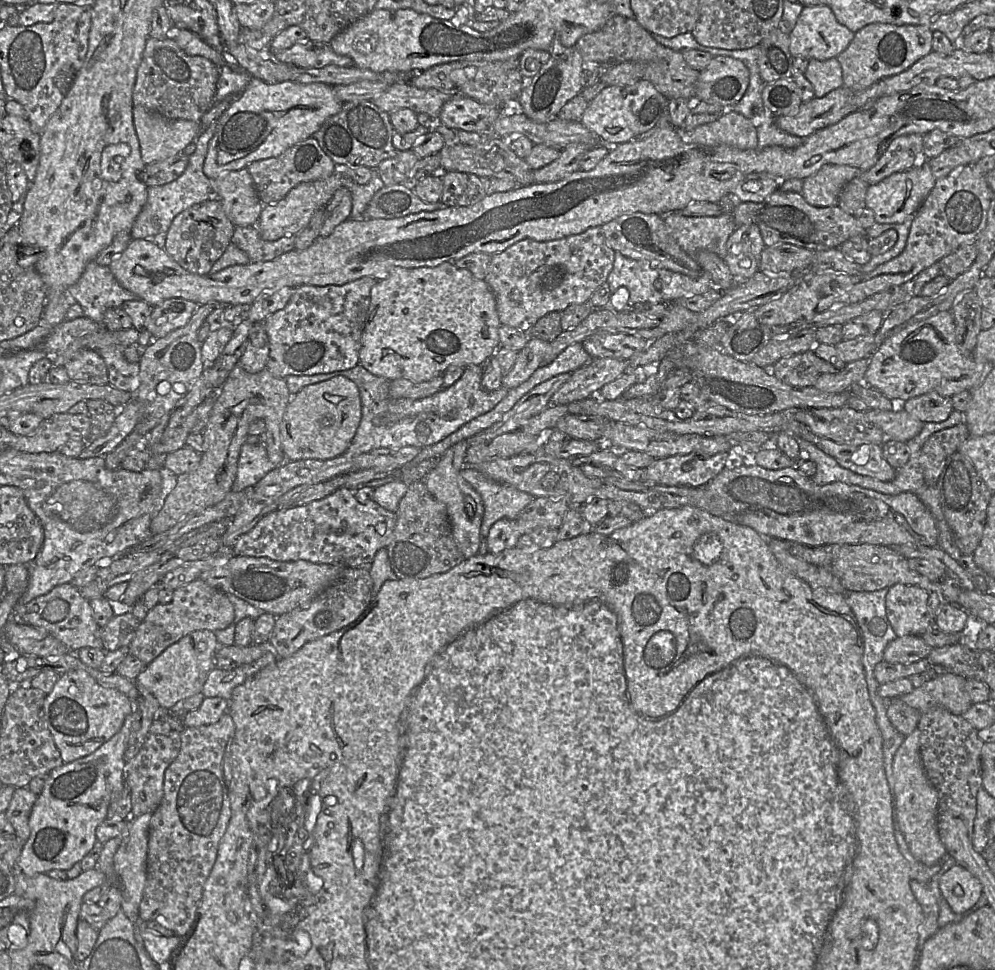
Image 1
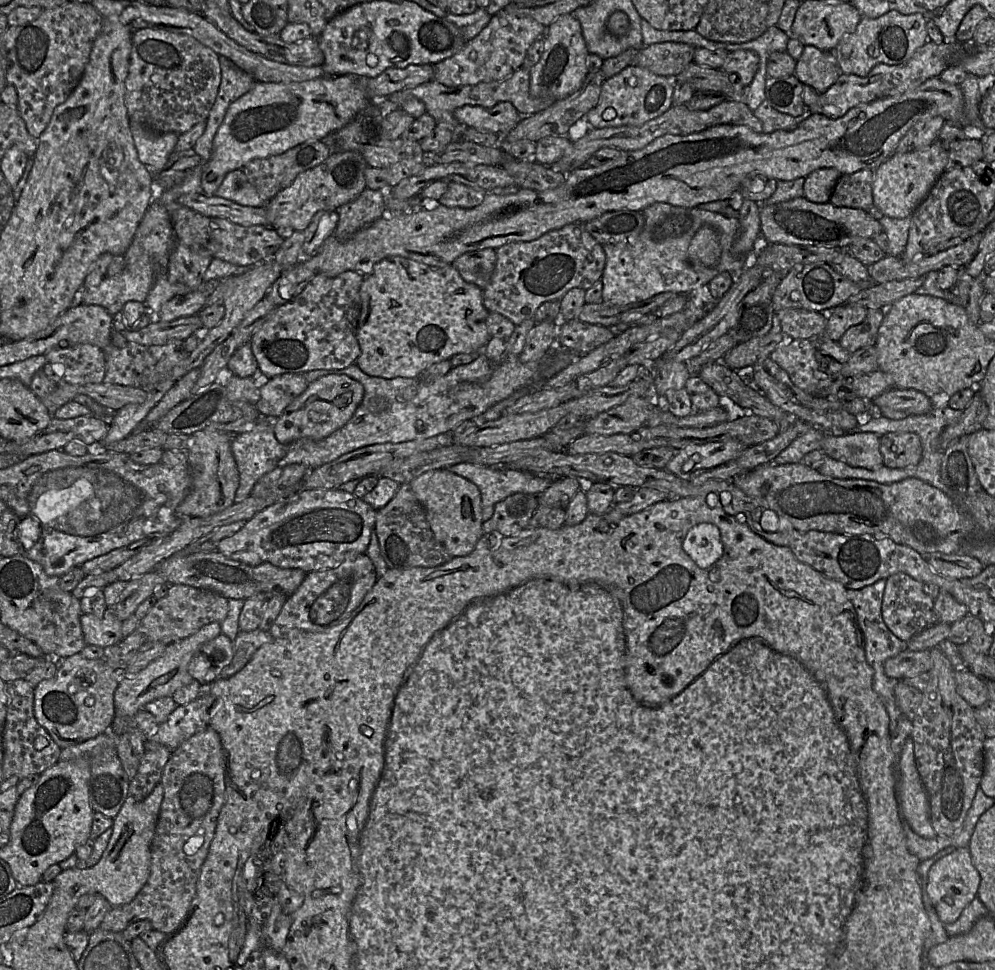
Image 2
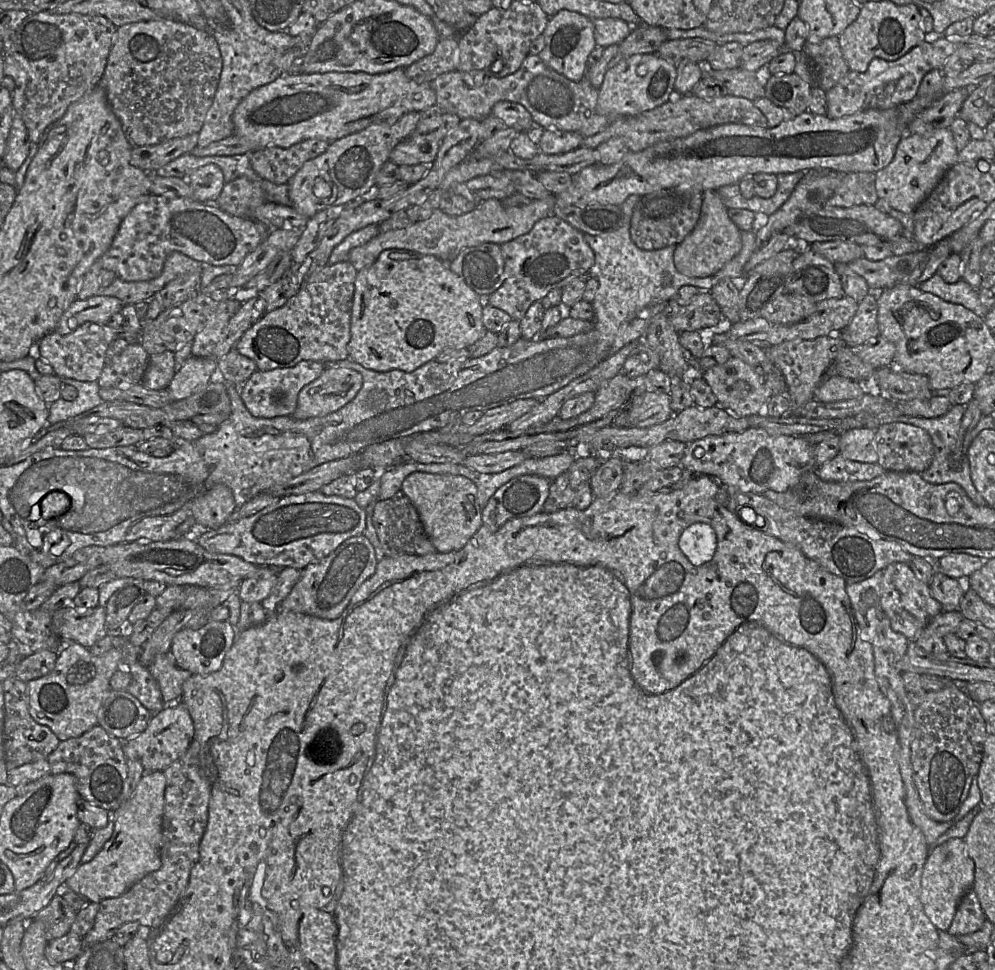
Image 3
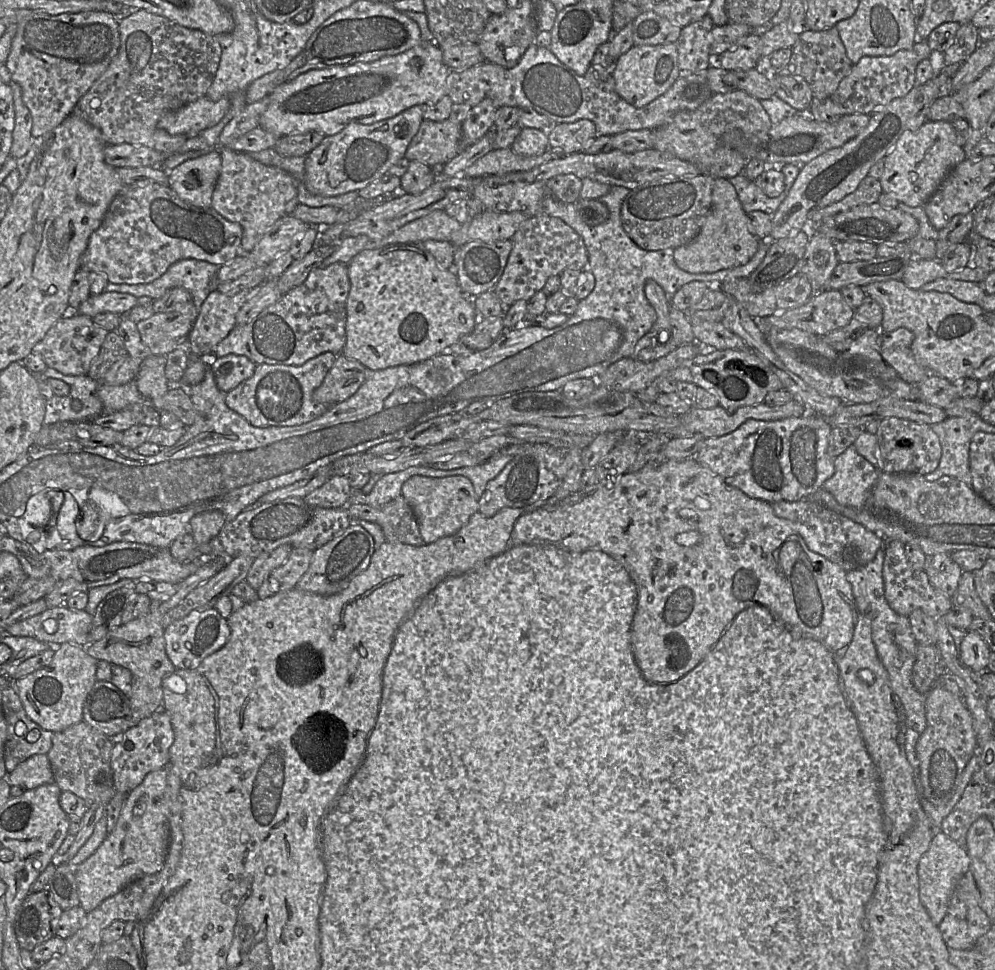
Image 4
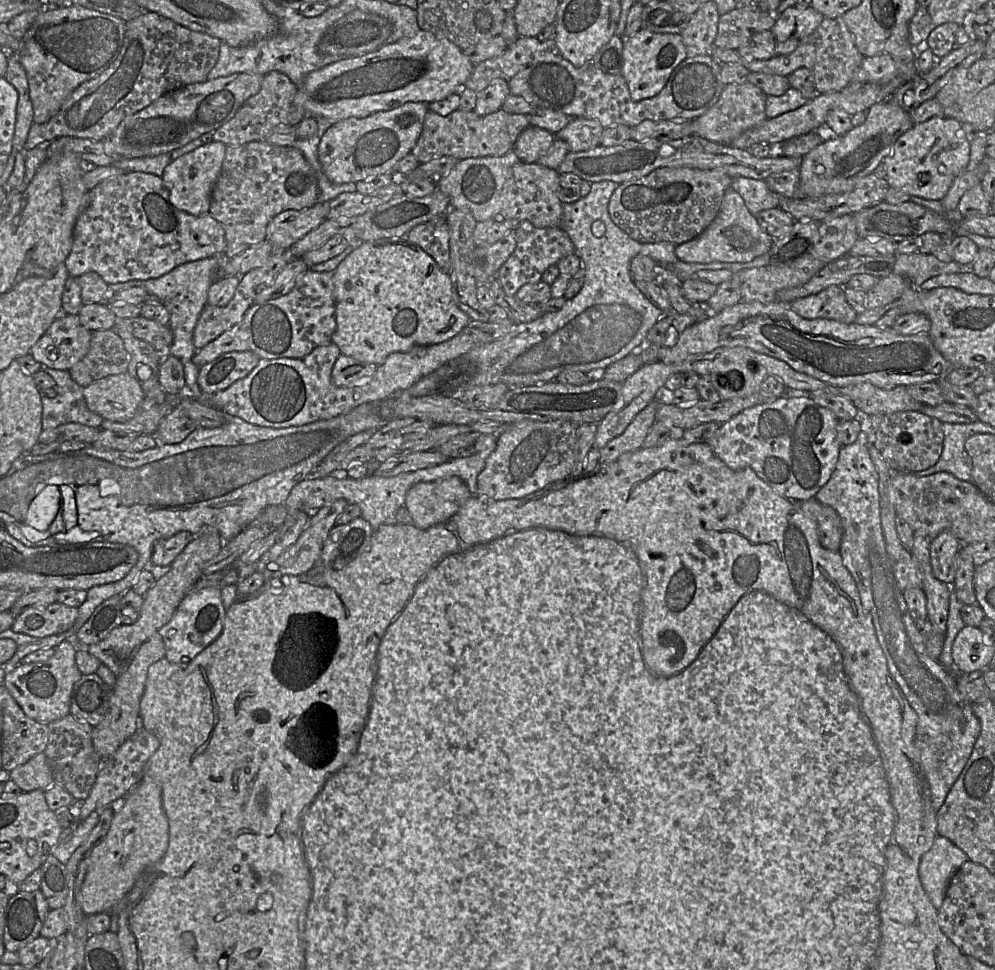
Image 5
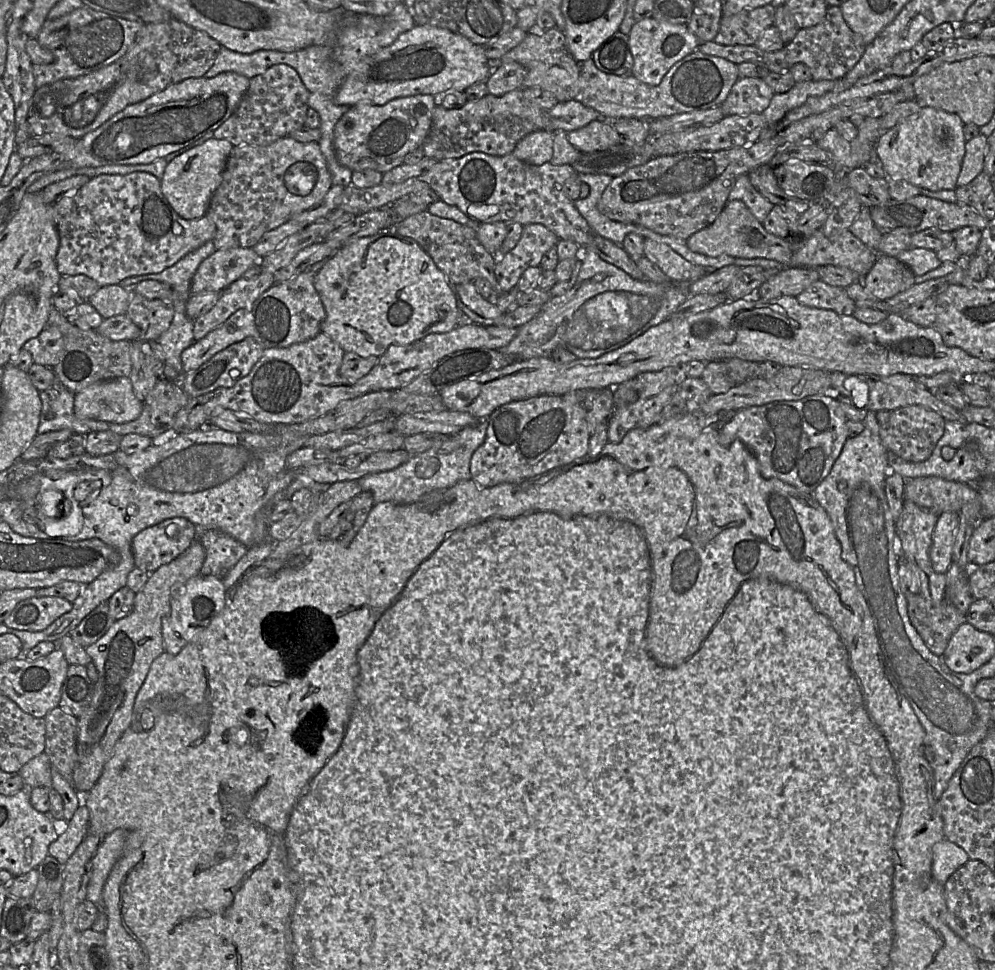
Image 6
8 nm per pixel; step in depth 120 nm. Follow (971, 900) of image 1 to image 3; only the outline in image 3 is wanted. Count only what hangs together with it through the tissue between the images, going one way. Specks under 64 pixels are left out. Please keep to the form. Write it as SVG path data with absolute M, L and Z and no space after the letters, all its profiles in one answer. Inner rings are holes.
M951 838L937 846L927 857L921 878L921 902L932 924L947 931L962 897L973 888L975 865L964 839Z

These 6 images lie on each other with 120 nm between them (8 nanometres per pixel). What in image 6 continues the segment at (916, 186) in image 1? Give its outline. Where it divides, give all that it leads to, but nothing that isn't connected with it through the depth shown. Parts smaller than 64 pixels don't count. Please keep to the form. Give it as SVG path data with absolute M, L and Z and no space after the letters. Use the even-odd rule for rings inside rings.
M924 106L918 113L883 131L875 153L887 179L905 180L931 191L955 190L965 155L963 127L958 115Z

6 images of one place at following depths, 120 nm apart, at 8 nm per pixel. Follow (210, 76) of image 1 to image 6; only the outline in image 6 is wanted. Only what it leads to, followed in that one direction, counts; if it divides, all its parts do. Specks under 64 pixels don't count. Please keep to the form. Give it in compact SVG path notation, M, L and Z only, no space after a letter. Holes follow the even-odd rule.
M175 18L161 23L146 23L129 50L111 65L37 88L25 122L16 128L15 144L44 134L81 138L128 105L141 102L171 84L204 77L215 63L220 48L221 45L205 32Z

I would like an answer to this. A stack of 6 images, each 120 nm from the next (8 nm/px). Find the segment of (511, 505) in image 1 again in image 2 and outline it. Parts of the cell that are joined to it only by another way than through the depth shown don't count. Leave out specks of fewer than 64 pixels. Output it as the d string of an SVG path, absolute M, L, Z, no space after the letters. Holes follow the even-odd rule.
M463 462L447 468L479 488L482 522L492 517L495 505L505 498L516 493L539 495L552 484L552 479L549 477L509 467Z

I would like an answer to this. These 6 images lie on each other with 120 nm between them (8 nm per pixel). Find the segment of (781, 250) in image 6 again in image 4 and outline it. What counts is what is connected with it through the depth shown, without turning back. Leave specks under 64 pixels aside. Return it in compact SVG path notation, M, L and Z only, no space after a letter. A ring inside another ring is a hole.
M716 178L712 202L698 235L688 244L674 249L674 262L689 273L713 273L746 264L757 252L759 238L750 231L747 213L729 179Z

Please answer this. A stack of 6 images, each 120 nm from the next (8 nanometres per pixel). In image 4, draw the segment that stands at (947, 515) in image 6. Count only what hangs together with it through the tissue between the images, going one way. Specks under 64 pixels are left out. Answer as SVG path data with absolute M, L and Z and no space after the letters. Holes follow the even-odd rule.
M942 552L932 556L926 556L924 571L928 576L930 584L951 598L958 587L963 571L951 559L950 554Z

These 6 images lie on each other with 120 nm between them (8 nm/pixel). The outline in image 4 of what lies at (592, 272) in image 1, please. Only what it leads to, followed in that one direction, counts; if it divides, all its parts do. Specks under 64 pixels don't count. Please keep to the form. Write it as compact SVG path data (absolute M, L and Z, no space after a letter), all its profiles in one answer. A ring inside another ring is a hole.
M543 213L528 217L511 238L512 249L503 274L494 293L505 308L518 300L528 301L543 289L547 279L567 268L585 270L588 264L587 250L582 238L566 223Z

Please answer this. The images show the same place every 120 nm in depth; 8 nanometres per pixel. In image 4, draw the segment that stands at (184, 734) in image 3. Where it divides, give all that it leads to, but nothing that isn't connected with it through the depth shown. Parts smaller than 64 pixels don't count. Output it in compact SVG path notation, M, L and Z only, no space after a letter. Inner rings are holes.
M163 711L156 712L129 728L114 740L111 754L113 786L116 793L130 793L142 783L146 775L158 769L170 767L170 748L174 742L174 729L170 716Z

